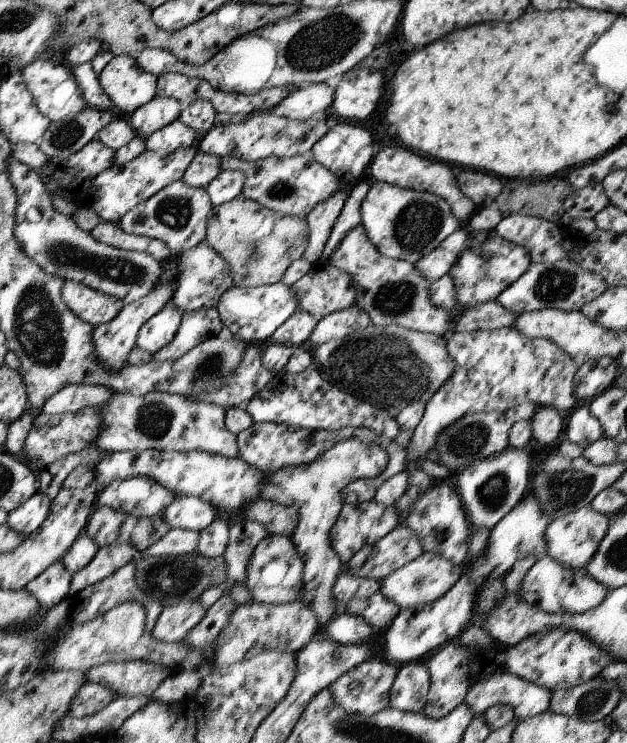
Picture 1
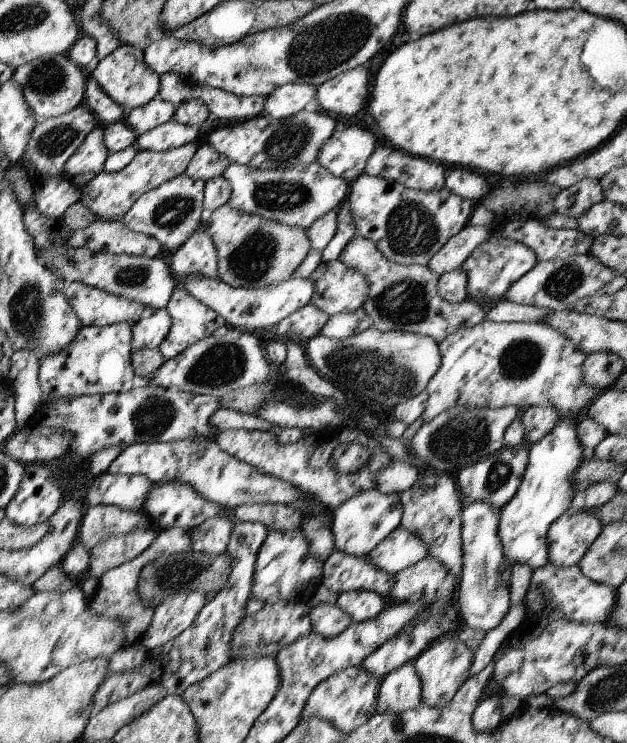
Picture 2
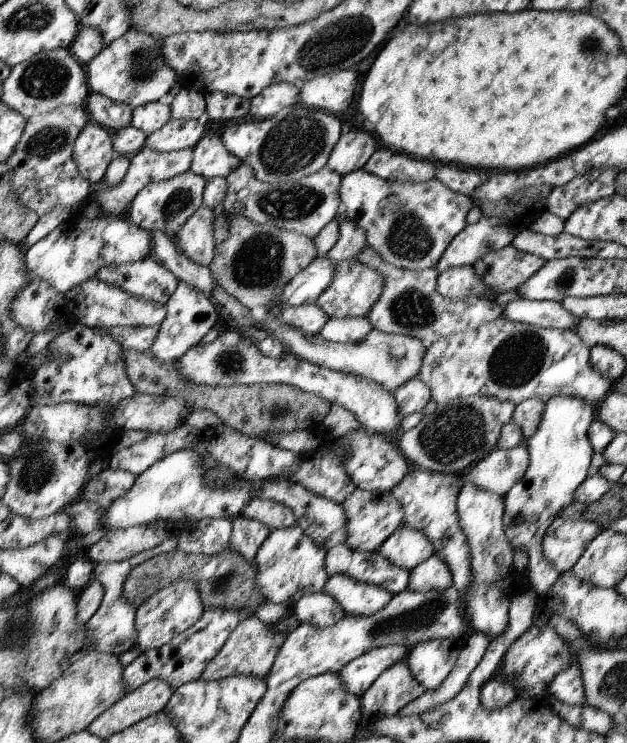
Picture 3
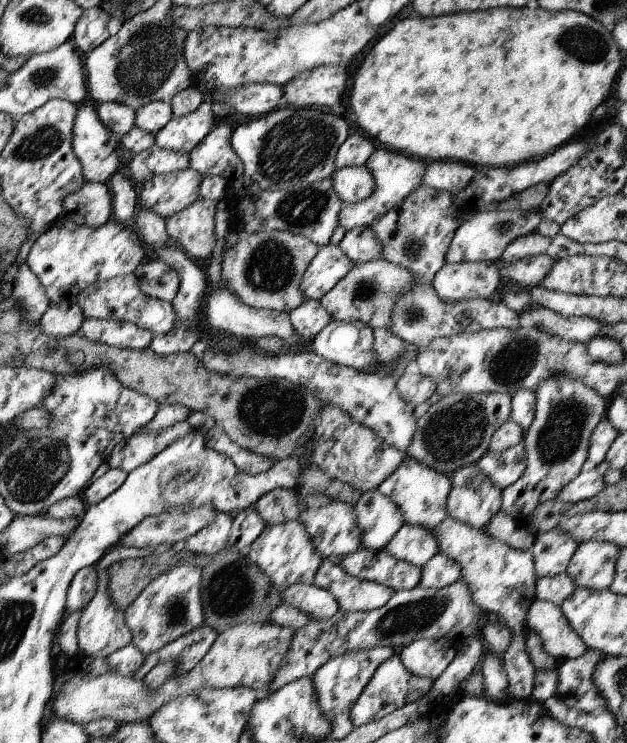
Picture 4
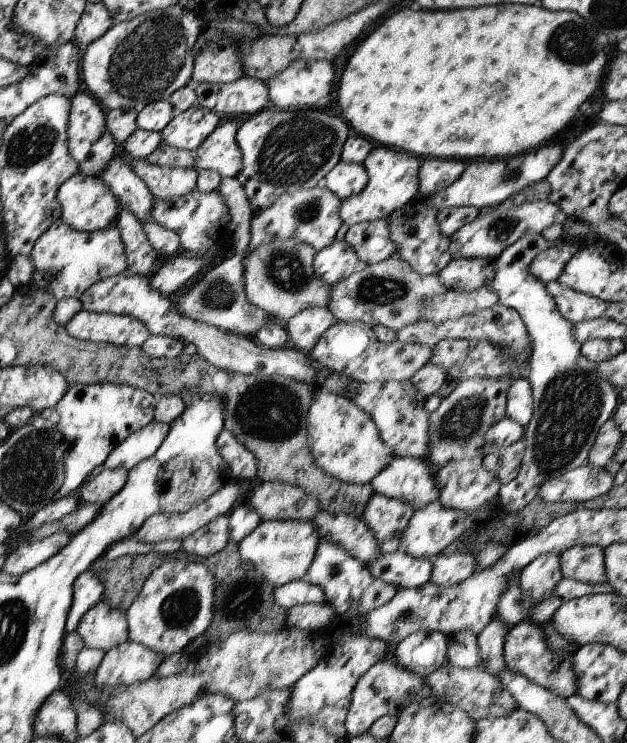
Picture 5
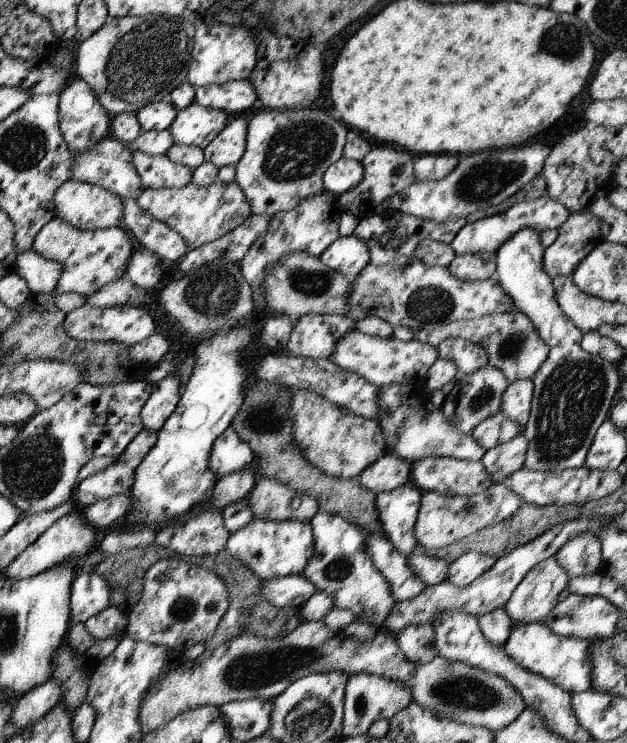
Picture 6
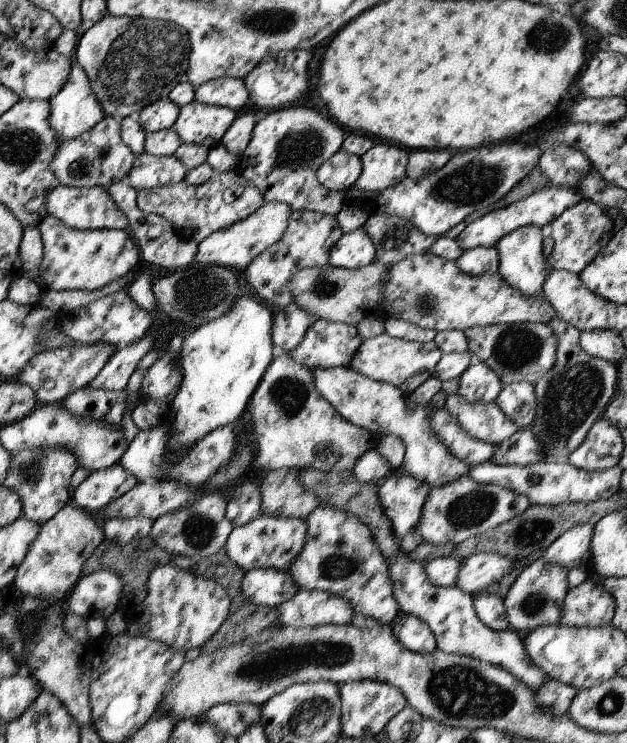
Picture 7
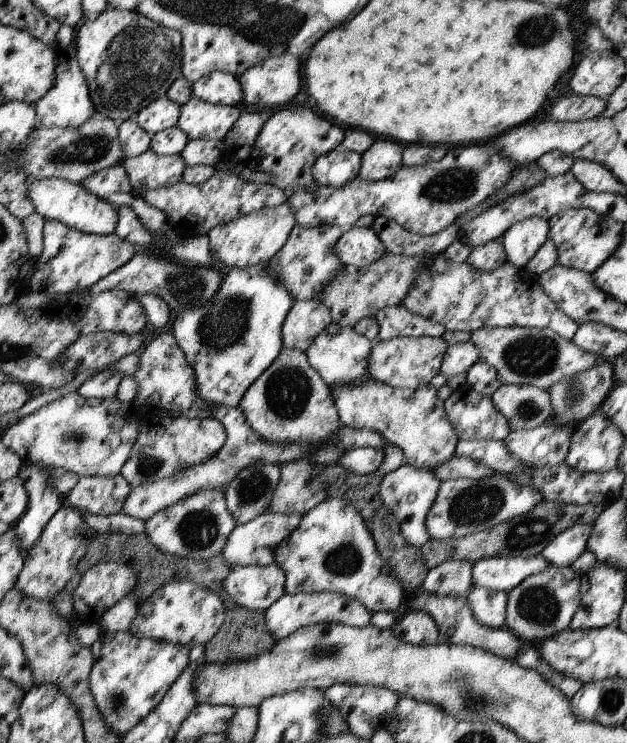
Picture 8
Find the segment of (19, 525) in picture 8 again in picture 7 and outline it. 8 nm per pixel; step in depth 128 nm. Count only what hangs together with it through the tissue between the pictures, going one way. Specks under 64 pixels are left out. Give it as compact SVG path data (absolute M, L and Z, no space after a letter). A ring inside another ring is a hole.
M44 446L44 448L20 450L11 455L11 468L8 470L7 480L3 482L2 486L15 490L16 494L23 499L22 516L44 525L68 502L71 502L70 478L76 472L78 462L76 462L74 454L70 454L66 448L46 448Z

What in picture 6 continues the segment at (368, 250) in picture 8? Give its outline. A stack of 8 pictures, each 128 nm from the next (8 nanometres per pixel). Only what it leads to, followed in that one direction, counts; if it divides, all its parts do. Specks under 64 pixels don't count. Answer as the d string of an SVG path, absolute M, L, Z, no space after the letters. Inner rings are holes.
M356 236L338 237L319 257L320 262L346 276L352 282L368 263L370 253L368 247Z

